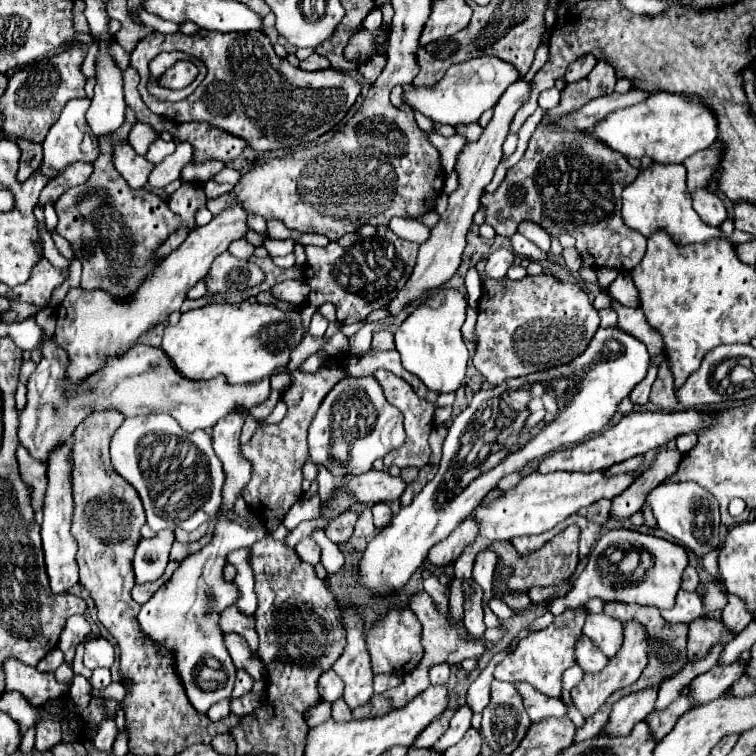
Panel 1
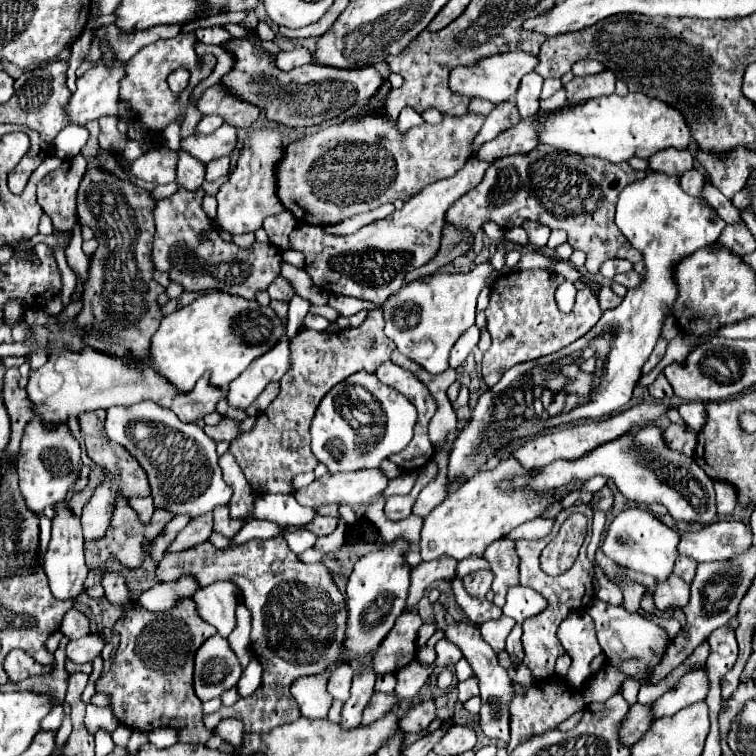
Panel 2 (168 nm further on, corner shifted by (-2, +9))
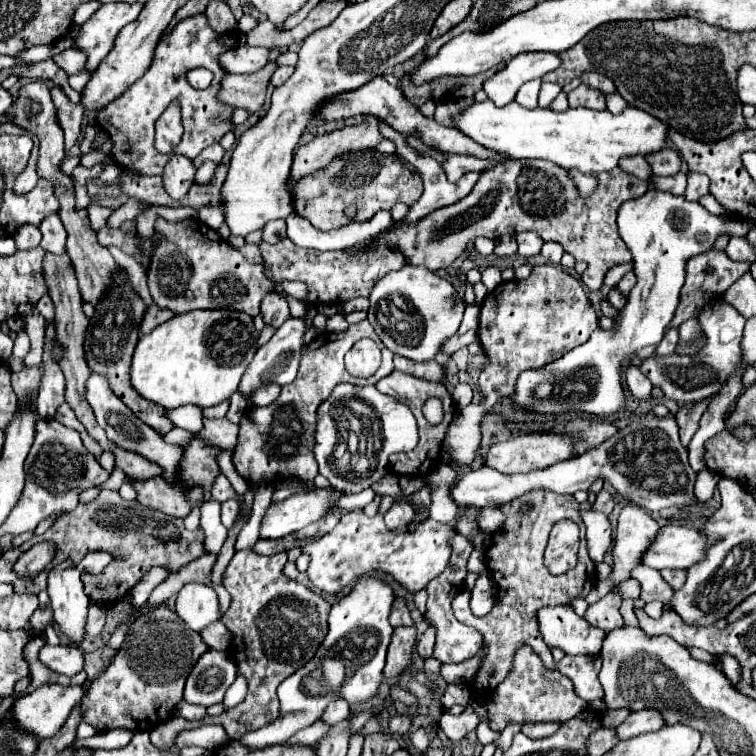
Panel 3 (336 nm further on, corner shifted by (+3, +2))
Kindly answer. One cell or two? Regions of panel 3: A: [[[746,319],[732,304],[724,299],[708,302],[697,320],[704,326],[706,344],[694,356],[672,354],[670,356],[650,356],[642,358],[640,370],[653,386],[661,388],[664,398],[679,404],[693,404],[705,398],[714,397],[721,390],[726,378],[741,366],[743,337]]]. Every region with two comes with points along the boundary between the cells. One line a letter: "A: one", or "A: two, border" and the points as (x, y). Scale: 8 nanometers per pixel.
A: one

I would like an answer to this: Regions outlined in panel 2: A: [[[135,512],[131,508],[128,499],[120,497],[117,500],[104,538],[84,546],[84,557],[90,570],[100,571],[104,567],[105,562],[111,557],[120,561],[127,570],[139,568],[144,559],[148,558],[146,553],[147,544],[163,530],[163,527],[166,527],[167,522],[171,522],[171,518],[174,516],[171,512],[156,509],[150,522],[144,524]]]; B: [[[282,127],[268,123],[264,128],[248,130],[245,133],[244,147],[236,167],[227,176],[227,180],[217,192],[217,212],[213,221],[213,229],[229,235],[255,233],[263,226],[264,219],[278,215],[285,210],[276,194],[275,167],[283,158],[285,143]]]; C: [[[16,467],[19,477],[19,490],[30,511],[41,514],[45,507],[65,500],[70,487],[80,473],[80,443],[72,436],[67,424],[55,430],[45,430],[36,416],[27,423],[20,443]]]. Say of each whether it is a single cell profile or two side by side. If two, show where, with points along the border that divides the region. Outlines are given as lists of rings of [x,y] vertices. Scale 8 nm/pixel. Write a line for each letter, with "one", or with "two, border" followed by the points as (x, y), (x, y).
A: one
B: one
C: one

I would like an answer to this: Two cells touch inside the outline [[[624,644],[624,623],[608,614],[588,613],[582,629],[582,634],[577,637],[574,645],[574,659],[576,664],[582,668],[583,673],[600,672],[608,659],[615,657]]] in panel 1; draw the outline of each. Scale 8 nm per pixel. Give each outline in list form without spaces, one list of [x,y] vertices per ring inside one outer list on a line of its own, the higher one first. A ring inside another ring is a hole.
[[[588,613],[582,633],[601,649],[607,659],[615,657],[624,644],[624,623],[608,614]]]
[[[583,633],[575,641],[574,659],[576,664],[582,668],[583,673],[600,672],[609,662],[601,649]]]

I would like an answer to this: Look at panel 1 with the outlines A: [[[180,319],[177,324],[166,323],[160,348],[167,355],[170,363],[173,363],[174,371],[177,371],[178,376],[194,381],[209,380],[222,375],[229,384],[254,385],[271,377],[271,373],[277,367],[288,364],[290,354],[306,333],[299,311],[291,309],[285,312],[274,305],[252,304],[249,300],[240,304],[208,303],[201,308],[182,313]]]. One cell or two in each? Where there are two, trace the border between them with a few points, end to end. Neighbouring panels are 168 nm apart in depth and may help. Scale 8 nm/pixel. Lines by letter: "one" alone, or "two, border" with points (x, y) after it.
A: one

